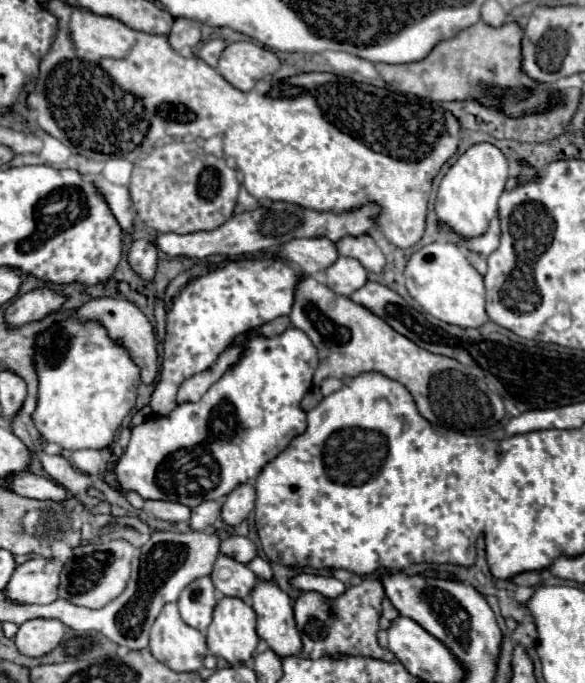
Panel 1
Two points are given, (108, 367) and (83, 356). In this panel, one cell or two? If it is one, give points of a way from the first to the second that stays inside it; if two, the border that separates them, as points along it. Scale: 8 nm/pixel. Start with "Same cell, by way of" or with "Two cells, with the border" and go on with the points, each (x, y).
Same cell, by way of (84, 367)

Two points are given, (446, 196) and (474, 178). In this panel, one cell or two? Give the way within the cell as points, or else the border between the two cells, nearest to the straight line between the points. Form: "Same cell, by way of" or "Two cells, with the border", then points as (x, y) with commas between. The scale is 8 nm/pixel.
Same cell, by way of (451, 183)

